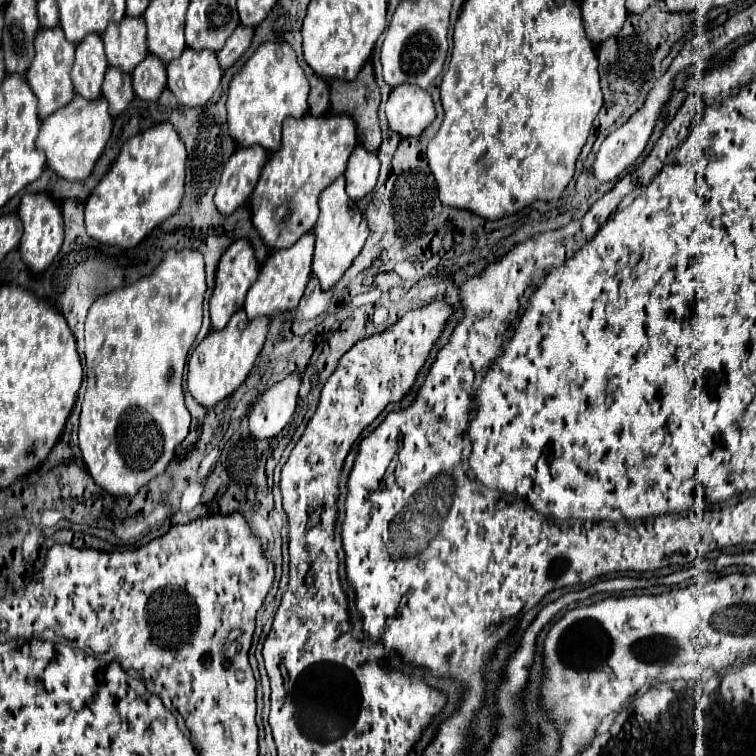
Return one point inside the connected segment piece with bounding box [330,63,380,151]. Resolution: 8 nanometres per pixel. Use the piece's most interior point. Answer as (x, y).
(360, 98)

